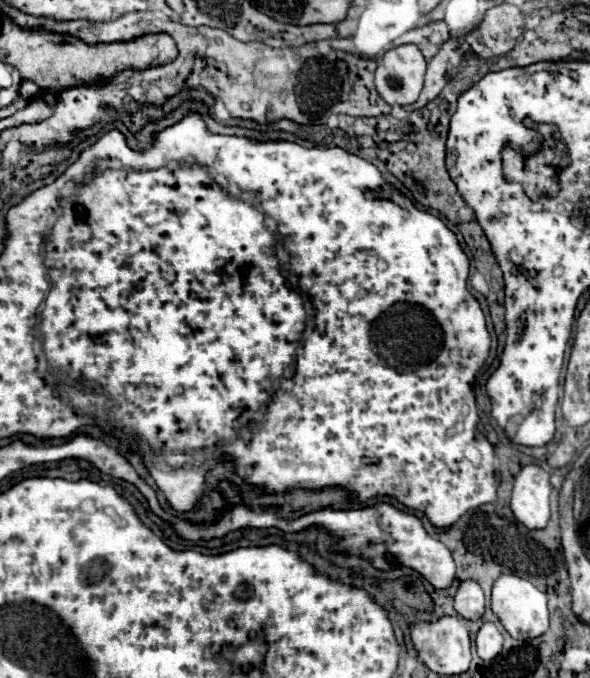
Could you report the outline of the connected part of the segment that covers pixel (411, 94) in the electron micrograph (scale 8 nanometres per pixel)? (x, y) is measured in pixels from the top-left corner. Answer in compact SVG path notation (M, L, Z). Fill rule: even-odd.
M414 44L392 48L378 62L376 90L390 106L414 104L420 96L426 60Z

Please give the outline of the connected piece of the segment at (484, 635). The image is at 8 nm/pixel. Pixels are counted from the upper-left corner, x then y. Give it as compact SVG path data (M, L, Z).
M486 622L478 636L476 636L476 646L478 646L478 656L482 660L492 660L496 658L500 652L502 652L502 644L504 644L504 638L500 634L500 630L492 624L492 622Z

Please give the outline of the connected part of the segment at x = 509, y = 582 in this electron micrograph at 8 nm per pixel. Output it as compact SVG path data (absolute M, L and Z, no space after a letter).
M500 576L492 588L492 612L500 618L506 632L516 640L532 640L548 630L548 598L526 578Z

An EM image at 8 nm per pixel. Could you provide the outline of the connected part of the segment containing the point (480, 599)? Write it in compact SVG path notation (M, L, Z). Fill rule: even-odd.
M474 580L462 582L456 596L454 596L454 608L466 620L480 620L486 610L484 590L480 588L480 584Z

